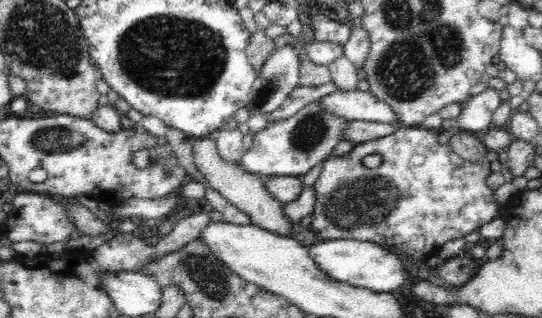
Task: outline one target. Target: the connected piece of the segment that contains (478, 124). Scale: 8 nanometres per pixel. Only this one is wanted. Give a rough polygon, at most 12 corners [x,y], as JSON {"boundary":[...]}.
{"boundary":[[490,86],[471,96],[456,130],[484,133],[500,104]]}

